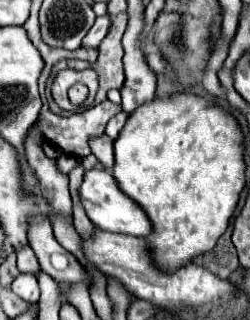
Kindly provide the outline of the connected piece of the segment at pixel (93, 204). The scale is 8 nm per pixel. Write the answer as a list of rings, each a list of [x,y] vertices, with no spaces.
[[[94,167],[84,175],[84,181],[82,181],[82,187],[80,187],[80,201],[84,205],[88,219],[98,229],[134,235],[134,237],[148,237],[152,233],[152,223],[150,223],[148,215],[144,213],[144,209],[134,199],[124,195],[122,189],[118,189],[118,181],[104,167]]]

